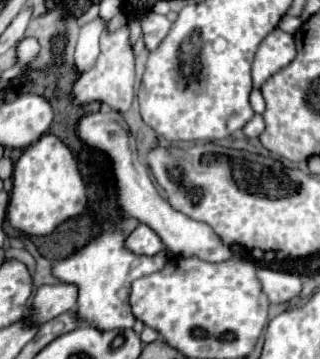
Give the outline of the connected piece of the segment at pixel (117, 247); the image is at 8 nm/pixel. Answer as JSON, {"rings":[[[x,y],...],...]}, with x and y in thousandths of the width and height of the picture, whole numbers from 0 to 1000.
{"rings":[[[328,616],[316,627],[316,649],[297,666],[266,677],[253,694],[222,705],[216,716],[166,733],[166,772],[184,788],[216,788],[241,799],[234,877],[253,900],[278,900],[309,922],[409,916],[422,900],[422,883],[409,883],[409,850],[403,850],[409,783],[497,755],[516,733],[522,721],[509,710],[434,716],[409,705],[391,688],[384,643],[359,621]]]}

